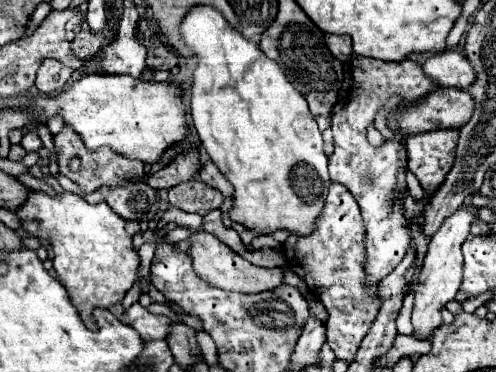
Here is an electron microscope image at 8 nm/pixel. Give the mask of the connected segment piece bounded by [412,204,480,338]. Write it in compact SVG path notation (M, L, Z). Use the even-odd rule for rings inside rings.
M462 204L452 216L444 220L444 224L438 228L438 232L430 238L428 252L424 256L424 268L420 272L420 284L416 288L416 300L412 310L412 326L416 338L430 338L432 330L442 324L440 310L446 302L454 300L460 280L462 280L462 244L470 234L472 222L478 218L478 206L474 204Z

